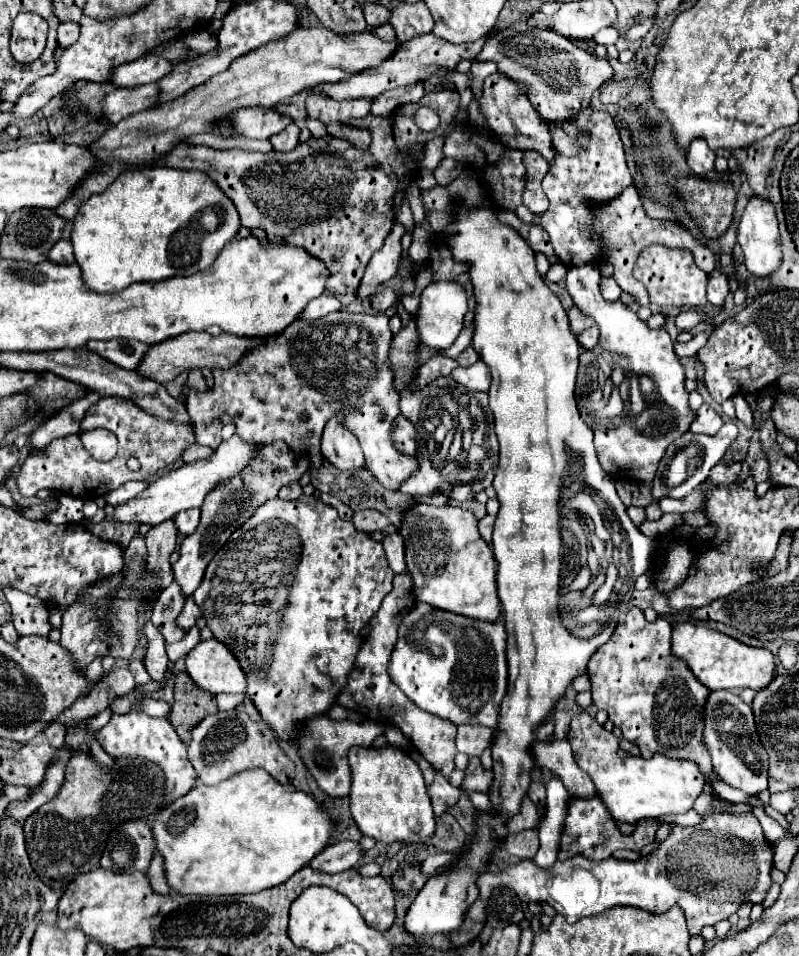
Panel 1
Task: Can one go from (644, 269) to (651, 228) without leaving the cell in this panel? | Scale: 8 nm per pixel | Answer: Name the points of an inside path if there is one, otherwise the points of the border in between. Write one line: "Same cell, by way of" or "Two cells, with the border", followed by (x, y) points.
Two cells, with the border (651, 302), (648, 290), (644, 287), (644, 284), (640, 283), (633, 276), (633, 268), (640, 251), (653, 244), (665, 245), (669, 248), (688, 249)

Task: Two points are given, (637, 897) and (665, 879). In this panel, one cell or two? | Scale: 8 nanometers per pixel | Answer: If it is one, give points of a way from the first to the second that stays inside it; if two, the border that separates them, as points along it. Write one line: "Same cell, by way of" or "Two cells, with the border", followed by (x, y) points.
Same cell, by way of (651, 889)

